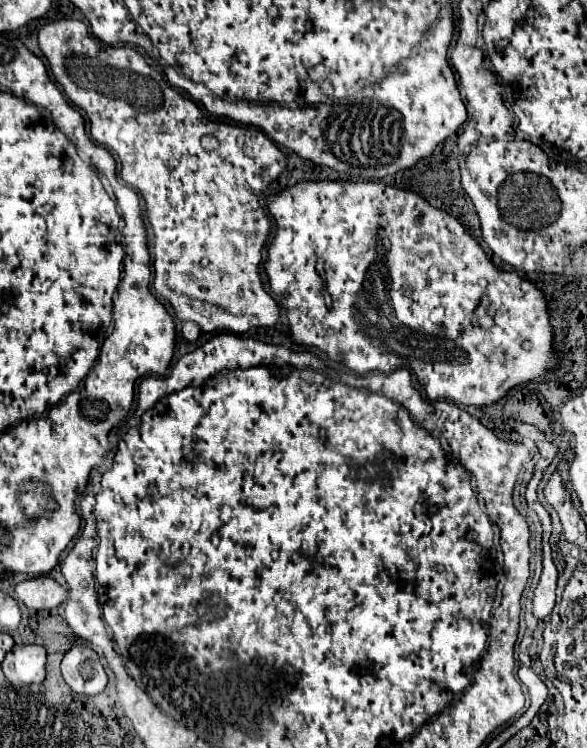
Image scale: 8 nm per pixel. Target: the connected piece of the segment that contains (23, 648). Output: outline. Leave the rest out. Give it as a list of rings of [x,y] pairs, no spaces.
[[[15,645],[1,663],[13,685],[33,685],[45,679],[45,649],[41,645]]]

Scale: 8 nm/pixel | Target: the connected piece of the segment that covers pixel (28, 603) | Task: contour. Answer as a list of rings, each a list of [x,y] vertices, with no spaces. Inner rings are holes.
[[[35,577],[17,583],[15,587],[15,599],[25,603],[25,607],[33,611],[43,611],[43,609],[53,609],[59,603],[67,599],[67,591],[57,585],[51,577]]]

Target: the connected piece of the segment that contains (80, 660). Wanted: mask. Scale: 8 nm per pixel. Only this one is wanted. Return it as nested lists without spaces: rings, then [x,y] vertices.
[[[71,647],[63,657],[61,673],[69,689],[79,695],[97,695],[107,685],[99,655],[89,647]]]

